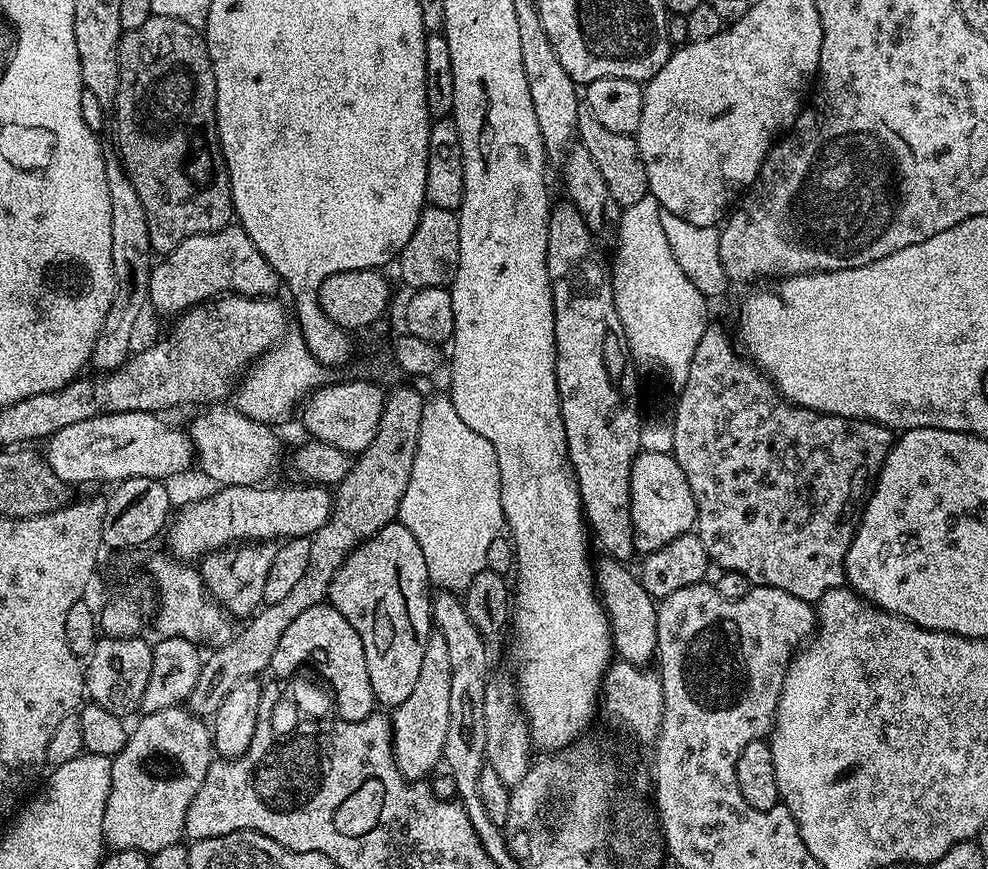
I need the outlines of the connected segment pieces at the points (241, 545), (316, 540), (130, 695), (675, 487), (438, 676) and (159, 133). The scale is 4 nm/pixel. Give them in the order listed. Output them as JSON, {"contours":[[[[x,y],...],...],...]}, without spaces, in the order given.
{"contours":[[[[236,542],[227,548],[217,548],[199,561],[200,576],[208,587],[209,594],[228,611],[229,617],[251,617],[264,604],[266,574],[270,574],[270,565],[274,562],[276,550],[277,545],[272,542]]],[[[400,386],[385,395],[382,421],[374,441],[357,455],[350,473],[335,487],[331,516],[310,538],[310,555],[305,573],[280,602],[259,609],[245,623],[247,625],[241,632],[239,629],[221,643],[224,645],[203,659],[198,679],[186,701],[189,711],[201,718],[215,716],[226,694],[238,682],[253,679],[261,675],[260,672],[264,669],[267,671],[286,627],[303,611],[325,601],[334,574],[353,549],[399,517],[402,497],[413,470],[414,454],[417,453],[418,433],[425,403],[425,397],[422,398],[410,386]]],[[[139,635],[109,636],[97,639],[91,656],[86,660],[84,686],[91,703],[121,718],[139,711],[142,694],[146,694],[146,682],[150,682],[153,645],[140,640]]],[[[641,451],[630,470],[630,518],[636,552],[647,554],[666,546],[696,527],[696,503],[676,457],[666,452]]],[[[438,631],[428,636],[417,684],[406,702],[395,705],[391,713],[392,756],[398,770],[409,782],[419,781],[435,764],[441,763],[446,742],[446,730],[450,726],[451,661],[446,638]]],[[[151,16],[143,26],[138,26],[138,30],[123,33],[120,72],[114,107],[115,147],[142,202],[153,253],[173,252],[179,244],[186,242],[186,238],[227,228],[234,220],[232,191],[216,129],[216,79],[208,42],[201,29],[186,26],[186,22],[178,22],[178,18]]]]}

